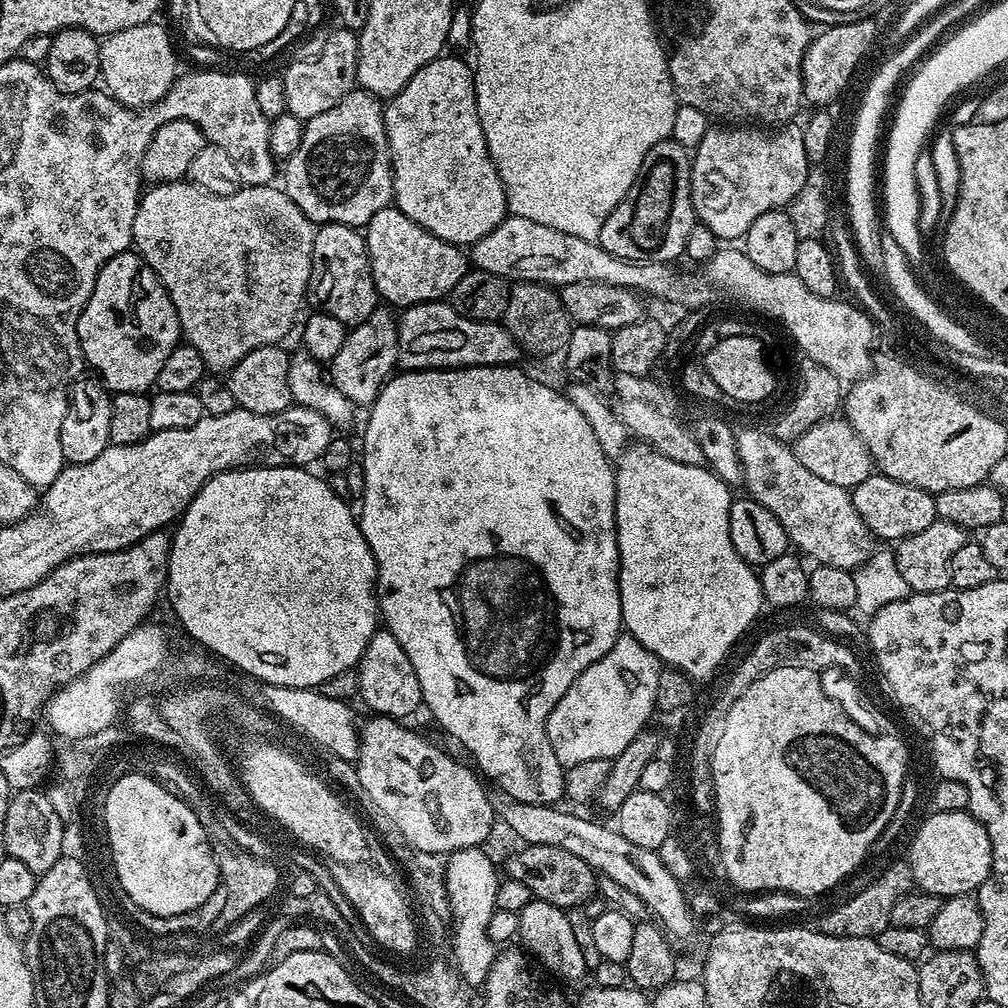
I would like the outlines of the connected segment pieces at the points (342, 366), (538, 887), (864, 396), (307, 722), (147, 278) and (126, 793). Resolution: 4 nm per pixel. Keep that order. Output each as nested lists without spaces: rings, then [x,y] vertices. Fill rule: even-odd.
[[[377,306],[366,322],[355,325],[349,331],[346,342],[342,342],[342,350],[334,354],[330,362],[330,379],[334,386],[338,386],[338,390],[342,390],[342,394],[346,394],[346,398],[350,398],[354,406],[373,404],[393,375],[400,359],[397,323],[397,313],[391,307]]]
[[[524,844],[521,852],[516,852],[504,868],[507,879],[521,880],[537,900],[544,900],[553,904],[555,908],[572,910],[572,907],[583,906],[593,899],[597,873],[582,858],[570,854],[570,850],[562,850],[558,846],[538,846],[537,844]]]
[[[888,358],[885,364],[877,363],[867,376],[861,376],[859,380],[847,389],[846,395],[842,400],[842,412],[846,417],[848,425],[862,438],[866,450],[872,456],[872,463],[875,471],[886,478],[894,478],[894,482],[906,482],[906,486],[918,486],[918,490],[926,490],[933,494],[945,492],[946,490],[966,490],[970,486],[978,486],[987,481],[990,470],[994,470],[998,458],[1002,458],[1004,450],[1004,432],[991,421],[983,421],[982,417],[975,413],[966,411],[964,404],[959,404],[955,399],[952,400],[930,400],[930,390],[924,390],[924,379],[913,376],[908,368],[901,367],[898,359]]]
[[[269,687],[267,707],[281,721],[284,720],[292,728],[297,728],[308,740],[313,740],[320,748],[325,748],[328,756],[355,761],[358,755],[358,720],[351,712],[349,701],[322,698],[315,688],[277,688]]]
[[[129,250],[110,258],[106,266],[98,274],[94,282],[94,290],[78,318],[76,333],[80,339],[80,349],[84,355],[85,365],[95,370],[102,377],[104,387],[117,392],[147,393],[158,378],[158,370],[162,370],[162,362],[166,362],[166,354],[181,343],[180,319],[174,310],[174,302],[168,297],[168,291],[162,282],[150,270],[150,266],[135,251]]]
[[[137,770],[113,779],[114,790],[108,794],[110,846],[116,848],[118,876],[124,880],[121,890],[134,900],[137,907],[155,916],[186,914],[202,906],[202,902],[206,902],[206,898],[210,898],[219,886],[220,871],[212,853],[210,836],[186,802],[178,799],[151,775],[143,776],[142,772]]]

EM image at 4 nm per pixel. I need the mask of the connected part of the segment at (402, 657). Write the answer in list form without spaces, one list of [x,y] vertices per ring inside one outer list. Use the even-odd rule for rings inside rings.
[[[377,630],[370,638],[358,665],[359,699],[369,708],[369,713],[393,718],[411,717],[422,706],[422,686],[418,686],[418,674],[406,658],[406,650],[394,634]],[[408,716],[408,717],[404,717]]]

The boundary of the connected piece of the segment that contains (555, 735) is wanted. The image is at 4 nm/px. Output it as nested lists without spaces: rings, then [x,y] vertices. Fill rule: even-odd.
[[[627,634],[620,635],[612,649],[602,658],[598,658],[598,662],[586,666],[586,670],[578,674],[570,690],[562,694],[558,706],[554,706],[548,719],[550,746],[560,765],[567,770],[578,766],[578,762],[594,762],[594,758],[613,761],[618,754],[622,754],[622,750],[626,750],[626,746],[634,742],[637,734],[645,731],[647,724],[644,723],[651,718],[652,714],[654,715],[655,690],[658,689],[661,669],[661,661],[657,660],[653,652],[646,650],[646,646],[642,646]]]

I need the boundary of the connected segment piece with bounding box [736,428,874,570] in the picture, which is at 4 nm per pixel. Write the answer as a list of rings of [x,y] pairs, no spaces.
[[[760,428],[739,429],[736,432],[736,445],[744,471],[744,484],[746,489],[748,488],[747,495],[762,506],[766,506],[766,510],[770,510],[770,514],[774,514],[774,518],[782,522],[789,541],[795,547],[797,544],[805,557],[813,556],[816,564],[829,564],[849,570],[861,568],[872,557],[874,551],[872,531],[868,529],[866,522],[862,522],[858,510],[854,510],[852,493],[849,489],[834,486],[822,478],[817,478],[815,474],[810,474],[810,470],[806,470],[806,466],[798,462],[795,451],[785,441],[777,440],[771,431],[764,429],[763,432]]]

